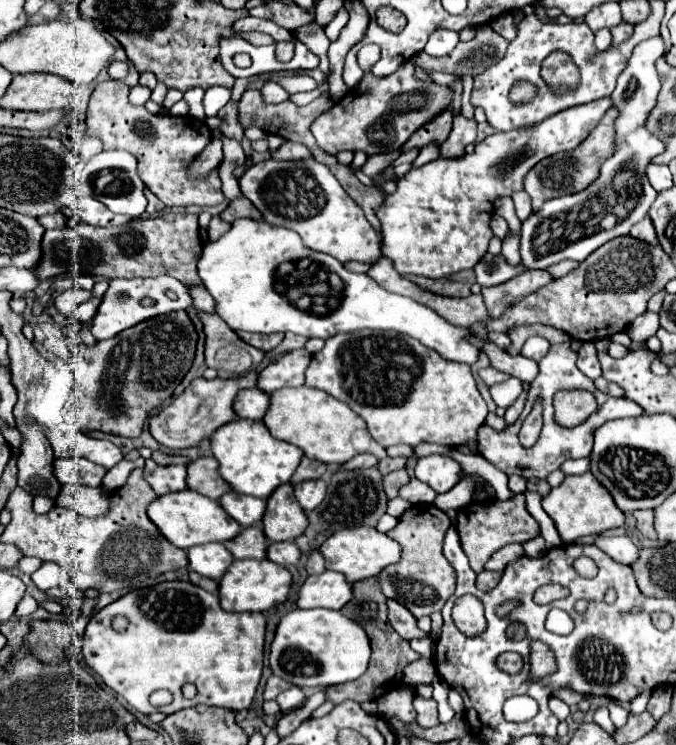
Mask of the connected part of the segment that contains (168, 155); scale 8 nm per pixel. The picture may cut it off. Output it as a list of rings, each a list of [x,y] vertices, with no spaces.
[[[104,81],[100,83],[88,105],[88,117],[86,117],[86,135],[96,137],[102,141],[104,149],[124,149],[130,151],[138,159],[138,175],[144,181],[144,185],[166,205],[166,207],[214,207],[224,201],[222,195],[222,181],[220,181],[220,169],[214,169],[214,173],[194,179],[188,173],[188,165],[206,149],[206,145],[212,141],[212,131],[204,121],[198,121],[194,117],[172,117],[172,115],[152,115],[142,105],[132,105],[130,99],[130,85],[124,81]]]

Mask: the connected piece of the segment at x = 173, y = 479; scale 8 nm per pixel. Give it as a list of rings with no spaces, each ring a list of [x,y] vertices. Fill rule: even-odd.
[[[148,459],[144,465],[144,475],[156,495],[166,495],[172,491],[186,489],[186,465],[162,467],[152,459]]]

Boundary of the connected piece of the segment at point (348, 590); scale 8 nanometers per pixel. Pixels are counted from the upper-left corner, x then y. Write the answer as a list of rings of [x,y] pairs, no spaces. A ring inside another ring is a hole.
[[[324,571],[310,575],[300,587],[296,605],[300,609],[342,609],[352,599],[352,587],[344,575],[336,571]]]

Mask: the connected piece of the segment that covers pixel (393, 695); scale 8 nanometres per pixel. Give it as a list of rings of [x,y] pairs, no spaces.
[[[398,685],[394,687],[394,691],[388,691],[384,697],[376,701],[378,715],[382,715],[382,719],[398,717],[402,723],[412,725],[416,721],[412,699],[414,699],[414,687]]]

